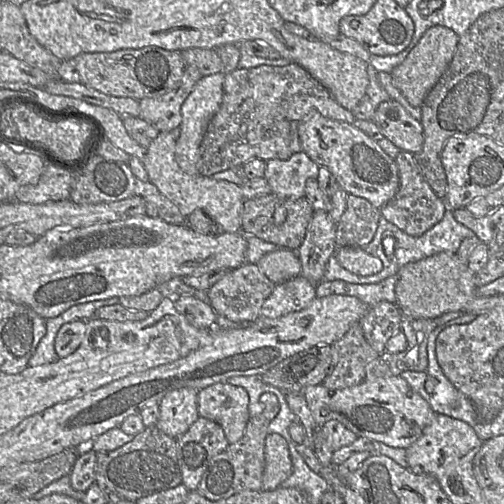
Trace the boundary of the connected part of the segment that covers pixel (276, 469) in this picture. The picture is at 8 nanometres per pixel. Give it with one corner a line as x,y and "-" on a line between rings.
277,433
265,439
265,469
262,490
271,491
284,482
292,472
290,450
285,438

